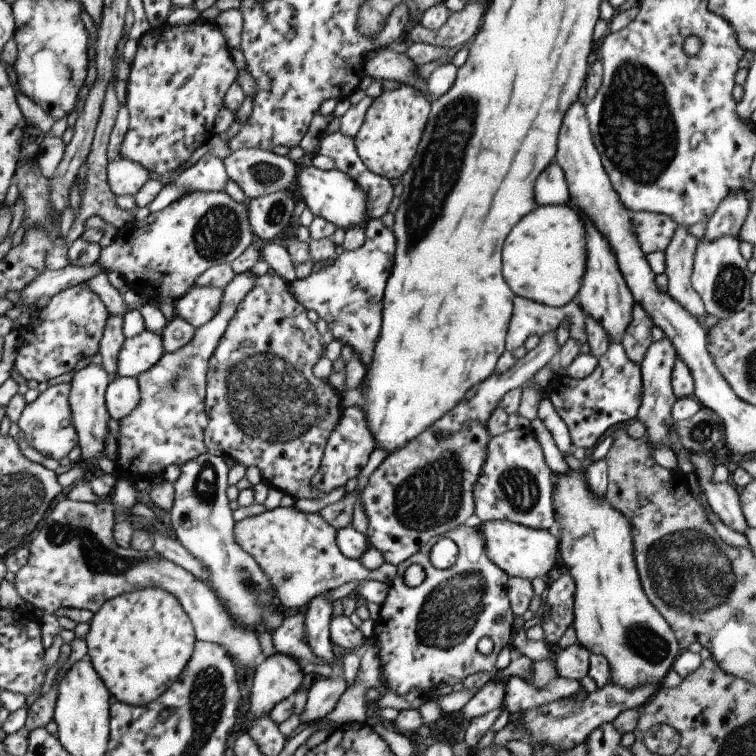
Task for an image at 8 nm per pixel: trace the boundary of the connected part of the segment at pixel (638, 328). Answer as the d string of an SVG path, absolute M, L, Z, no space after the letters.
M635 302L632 311L632 322L620 340L626 356L633 363L640 365L644 360L647 348L653 343L650 333L652 327L651 316L648 316L640 304Z

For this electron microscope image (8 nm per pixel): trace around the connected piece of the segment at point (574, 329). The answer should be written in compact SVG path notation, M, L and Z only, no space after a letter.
M516 295L513 300L513 315L505 338L505 350L511 353L514 352L532 334L543 337L545 334L554 333L562 322L568 322L569 324L569 338L577 340L580 344L587 342L585 312L577 300L568 303L566 306L554 308Z

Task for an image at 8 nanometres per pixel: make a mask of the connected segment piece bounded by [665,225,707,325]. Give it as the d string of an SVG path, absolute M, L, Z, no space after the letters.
M679 225L665 250L667 291L704 325L707 312L700 295L693 289L691 283L693 258L699 239L689 233L687 228L687 226Z

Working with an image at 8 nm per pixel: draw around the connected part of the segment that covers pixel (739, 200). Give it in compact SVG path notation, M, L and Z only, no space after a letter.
M737 190L729 192L717 206L717 210L707 220L705 235L702 239L713 241L721 236L740 236L741 228L749 211L749 200L744 195L745 191Z

